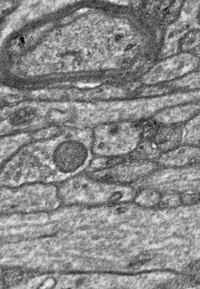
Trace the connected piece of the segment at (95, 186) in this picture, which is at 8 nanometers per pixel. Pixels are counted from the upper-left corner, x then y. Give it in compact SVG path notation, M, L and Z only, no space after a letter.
M86 173L56 184L63 205L113 205L134 201L138 189L130 184L101 182Z

